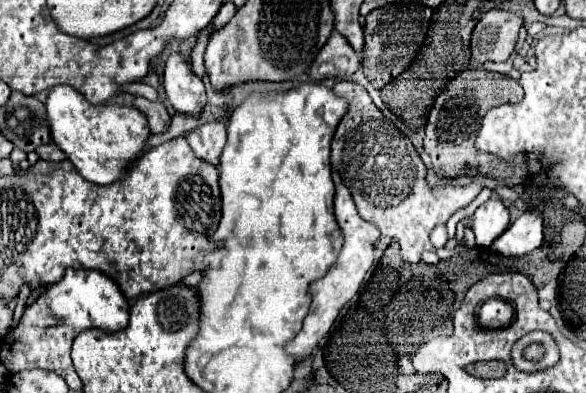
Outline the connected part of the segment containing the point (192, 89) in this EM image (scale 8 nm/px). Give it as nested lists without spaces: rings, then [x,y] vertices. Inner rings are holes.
[[[172,54],[164,70],[164,88],[172,108],[186,116],[200,116],[206,106],[206,90],[202,80],[192,72],[186,58]]]

